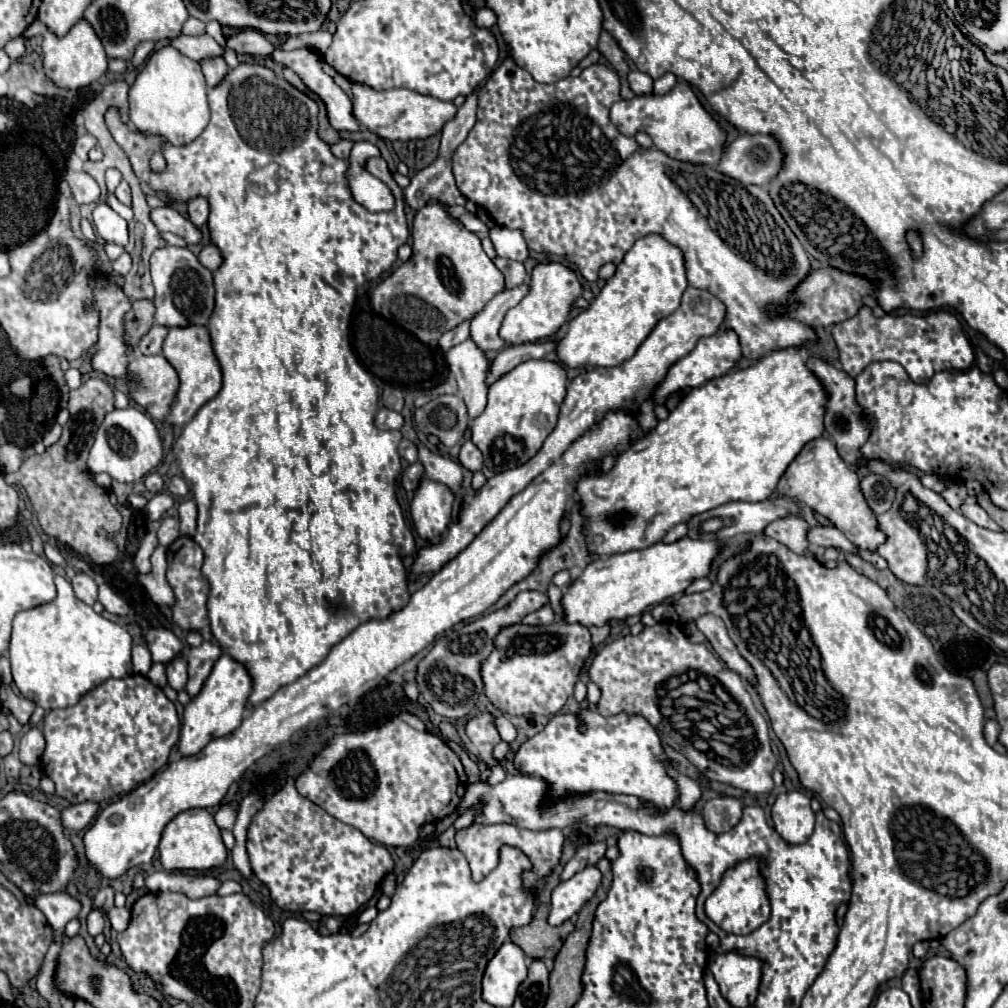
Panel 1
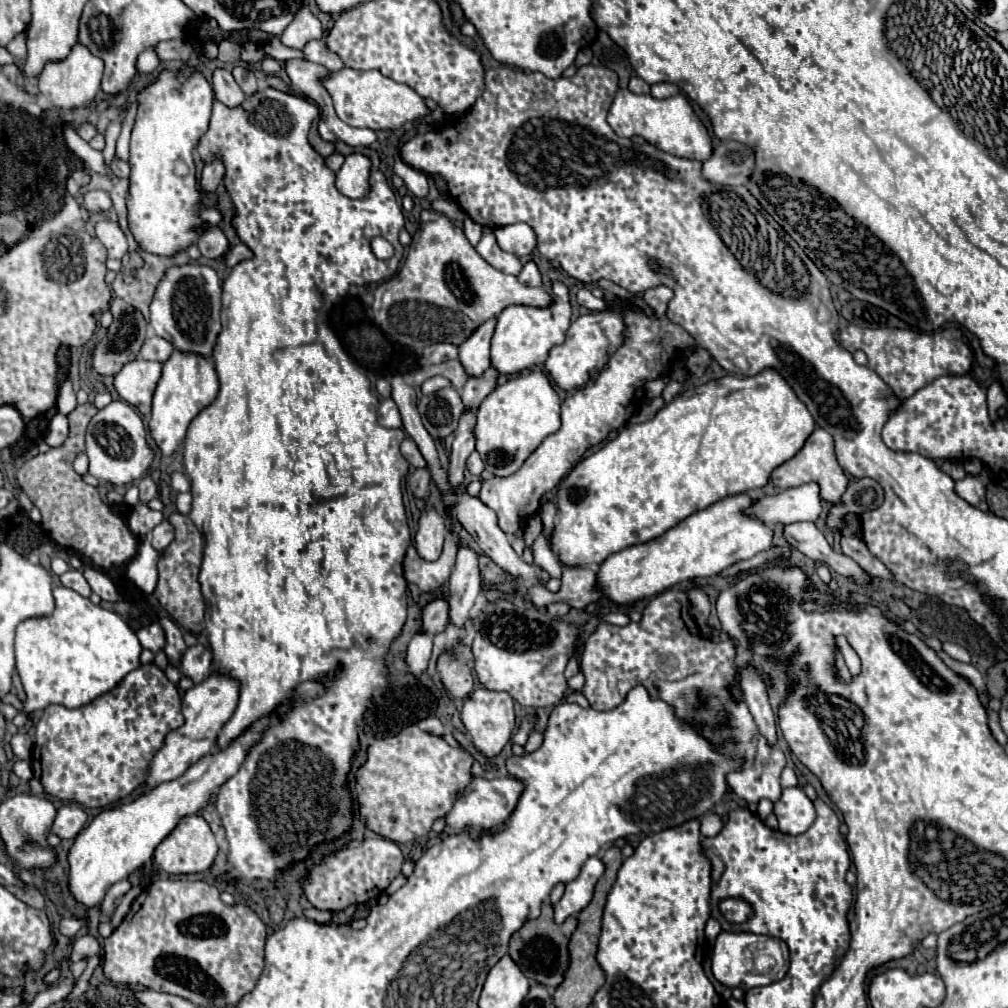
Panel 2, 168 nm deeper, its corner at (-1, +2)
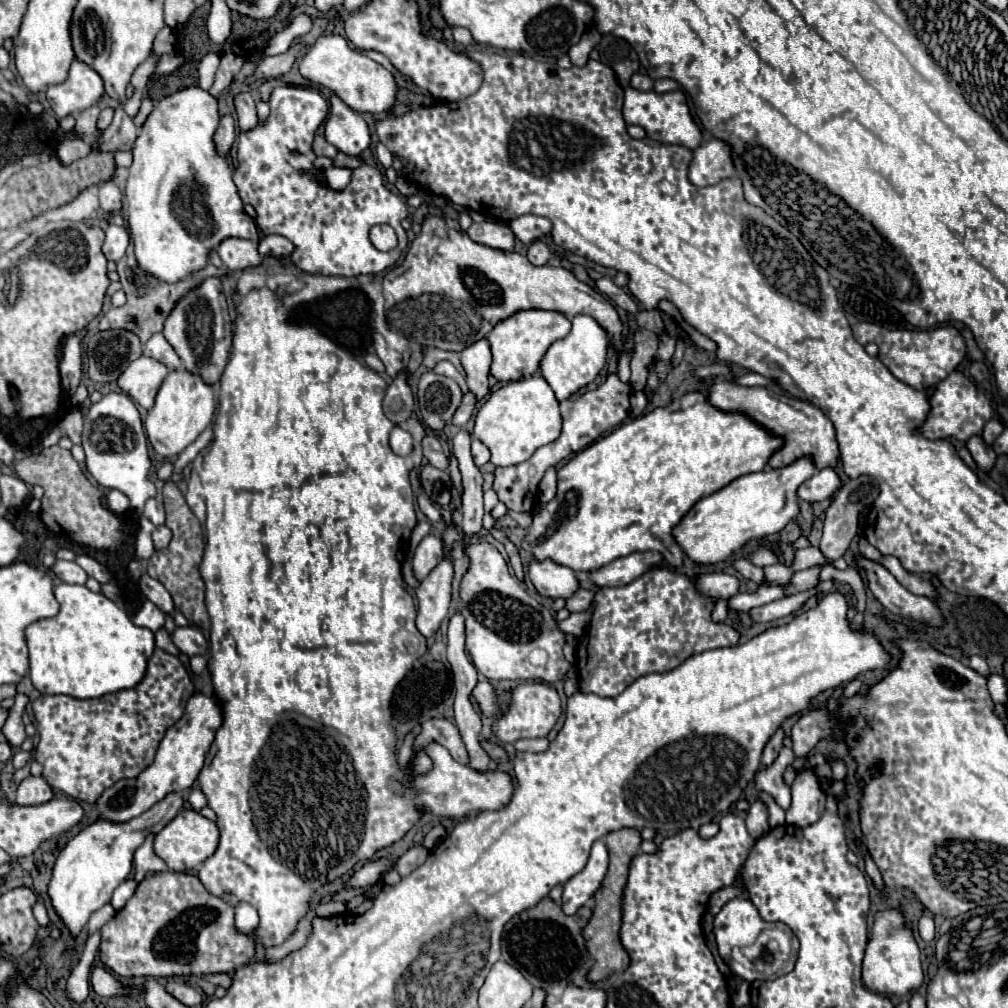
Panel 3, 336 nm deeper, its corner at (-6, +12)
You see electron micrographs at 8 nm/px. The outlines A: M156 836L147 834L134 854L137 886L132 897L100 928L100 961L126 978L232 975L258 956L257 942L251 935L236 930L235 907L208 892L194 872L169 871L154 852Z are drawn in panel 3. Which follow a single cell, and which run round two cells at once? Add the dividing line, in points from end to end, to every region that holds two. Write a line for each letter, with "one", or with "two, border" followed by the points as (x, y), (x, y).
A: two, border (168, 871), (152, 872), (137, 882)

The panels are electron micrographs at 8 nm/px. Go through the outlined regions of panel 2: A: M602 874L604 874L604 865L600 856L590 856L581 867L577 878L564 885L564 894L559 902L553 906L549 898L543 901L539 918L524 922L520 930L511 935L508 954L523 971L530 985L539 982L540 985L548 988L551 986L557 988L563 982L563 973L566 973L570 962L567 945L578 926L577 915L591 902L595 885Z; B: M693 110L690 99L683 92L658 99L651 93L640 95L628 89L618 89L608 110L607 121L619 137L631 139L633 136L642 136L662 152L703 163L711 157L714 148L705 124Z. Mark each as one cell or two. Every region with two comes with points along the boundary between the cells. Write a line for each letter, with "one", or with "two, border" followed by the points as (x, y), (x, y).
A: two, border (553, 906), (553, 919), (557, 923), (561, 923), (570, 915), (576, 916)
B: one

